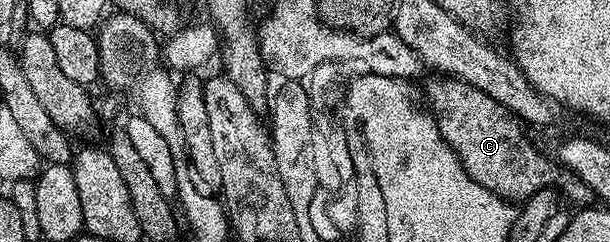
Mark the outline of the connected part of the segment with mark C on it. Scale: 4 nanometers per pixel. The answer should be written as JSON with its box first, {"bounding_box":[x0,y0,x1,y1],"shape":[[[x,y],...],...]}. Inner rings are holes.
{"bounding_box":[427,77,593,205],"shape":[[[435,77],[427,83],[427,103],[430,114],[435,120],[437,129],[443,140],[453,149],[455,156],[461,161],[461,165],[473,177],[473,181],[480,183],[486,191],[492,191],[494,195],[508,201],[527,201],[539,191],[545,191],[556,187],[558,194],[564,200],[575,205],[587,205],[592,202],[593,192],[591,186],[579,179],[573,171],[564,169],[554,158],[542,155],[529,140],[523,136],[524,124],[515,115],[502,107],[489,93],[477,89],[473,85],[464,83],[462,79],[454,77]]]}

